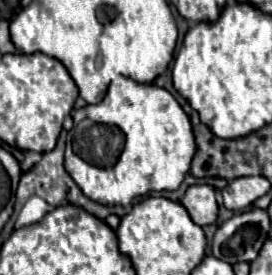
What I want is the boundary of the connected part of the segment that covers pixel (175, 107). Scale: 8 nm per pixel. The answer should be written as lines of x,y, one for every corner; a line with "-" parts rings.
117,76
111,80
105,98
95,106
85,106
73,114
73,128
67,136
65,168
83,194
103,206
129,206
135,198
151,192
177,190
189,172
195,154
195,138
189,116
179,102
153,84
137,84
131,78

